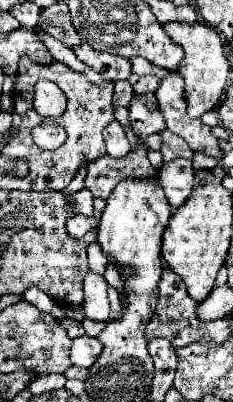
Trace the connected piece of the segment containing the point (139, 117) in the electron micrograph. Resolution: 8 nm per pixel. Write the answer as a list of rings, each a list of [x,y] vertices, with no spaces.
[[[133,93],[129,103],[129,123],[137,137],[153,135],[165,129],[165,119],[159,111],[155,93]]]

